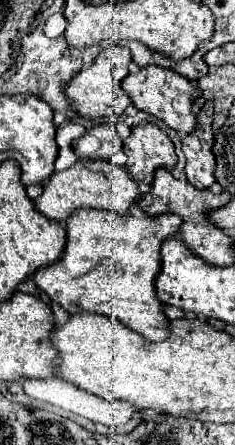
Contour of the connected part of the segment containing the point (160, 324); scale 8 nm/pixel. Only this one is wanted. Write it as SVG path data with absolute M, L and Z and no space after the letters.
M93 208L79 210L79 212L75 212L75 214L67 220L67 248L65 248L61 260L55 262L55 264L51 264L51 266L39 268L39 270L35 272L35 276L33 276L33 280L35 280L35 284L39 286L41 292L45 292L53 302L57 302L57 304L59 304L63 310L67 310L69 314L77 314L77 312L105 314L105 316L111 316L111 318L123 322L127 328L139 332L139 334L145 336L147 340L151 340L151 342L161 342L161 340L165 340L167 334L169 334L169 320L167 320L165 312L161 310L163 304L159 302L157 292L155 292L155 278L157 278L159 272L161 272L161 244L163 244L163 240L167 240L167 238L171 238L173 234L177 234L179 228L181 228L181 224L183 224L183 220L181 220L177 214L161 214L161 216L143 216L143 218L137 218L137 216L131 216L131 214L127 214L127 216L115 216L115 214L107 212L107 210L93 210Z

